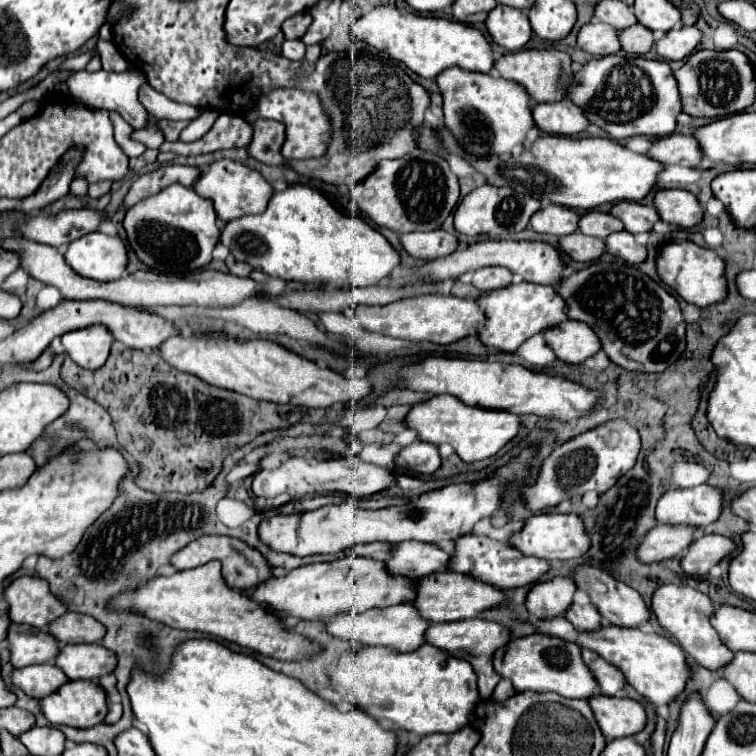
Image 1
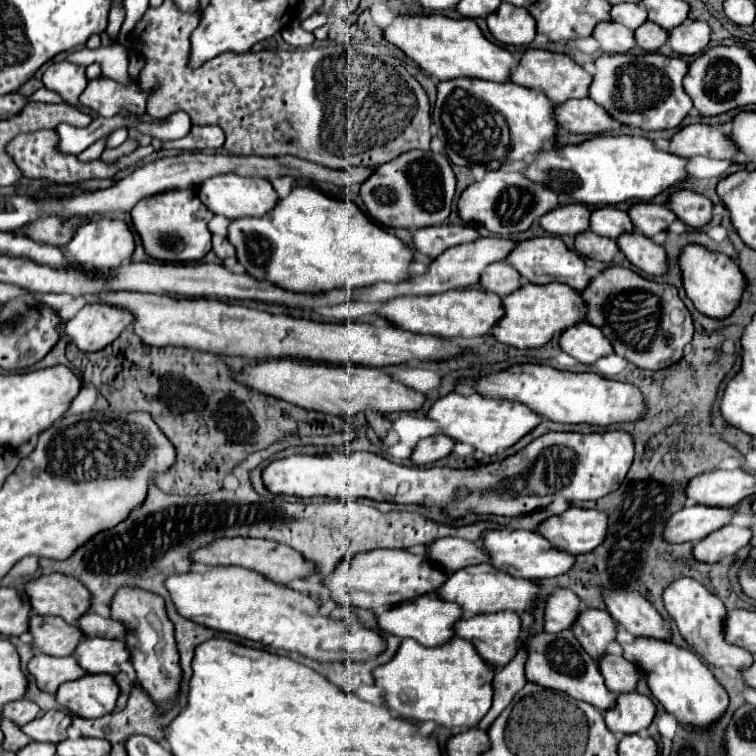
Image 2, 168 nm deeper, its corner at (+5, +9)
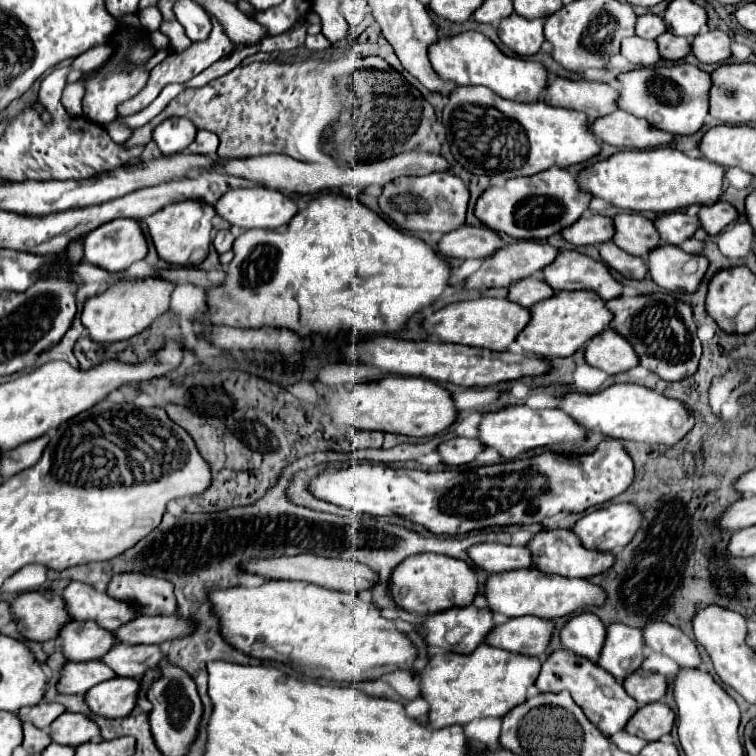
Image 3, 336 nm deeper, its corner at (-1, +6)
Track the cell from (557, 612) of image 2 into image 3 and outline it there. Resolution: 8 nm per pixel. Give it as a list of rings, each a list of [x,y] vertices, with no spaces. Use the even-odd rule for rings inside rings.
[[[588,611],[572,615],[562,631],[560,631],[560,643],[562,647],[588,657],[590,661],[598,661],[602,643],[604,643],[606,627],[600,623],[600,617]]]

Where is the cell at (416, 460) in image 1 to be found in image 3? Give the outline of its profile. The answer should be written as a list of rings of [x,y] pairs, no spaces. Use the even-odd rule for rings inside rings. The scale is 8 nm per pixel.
[[[454,437],[438,445],[438,453],[444,465],[466,465],[474,461],[476,453],[482,449],[484,445],[478,439],[466,439],[466,437]]]

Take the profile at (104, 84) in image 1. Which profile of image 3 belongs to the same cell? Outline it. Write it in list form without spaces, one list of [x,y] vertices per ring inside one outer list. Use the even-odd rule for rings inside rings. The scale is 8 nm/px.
[[[170,117],[154,129],[154,141],[162,153],[182,153],[196,137],[196,127],[184,117]]]

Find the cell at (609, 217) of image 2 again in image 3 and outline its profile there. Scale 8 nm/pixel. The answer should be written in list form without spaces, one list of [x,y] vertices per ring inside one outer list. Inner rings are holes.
[[[620,213],[612,221],[616,229],[612,241],[630,255],[644,257],[652,247],[660,245],[658,231],[650,219],[638,213]]]

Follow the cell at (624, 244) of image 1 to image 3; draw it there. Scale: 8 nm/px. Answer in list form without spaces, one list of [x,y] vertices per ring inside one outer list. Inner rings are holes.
[[[660,245],[646,255],[650,279],[666,291],[696,291],[702,281],[708,259],[704,255],[684,253],[676,245]]]

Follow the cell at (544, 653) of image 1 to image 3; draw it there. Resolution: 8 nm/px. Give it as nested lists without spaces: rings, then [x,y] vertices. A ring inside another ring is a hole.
[[[558,649],[550,653],[544,663],[542,671],[536,679],[536,687],[540,691],[550,691],[550,693],[560,693],[560,691],[570,691],[572,699],[584,709],[588,719],[600,727],[604,735],[614,735],[616,731],[622,731],[626,721],[638,711],[638,703],[624,691],[624,687],[608,675],[602,667],[592,663],[590,659],[584,659],[582,655],[576,655],[568,649]]]

